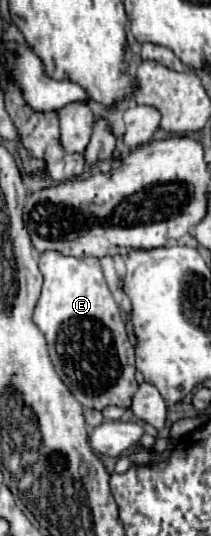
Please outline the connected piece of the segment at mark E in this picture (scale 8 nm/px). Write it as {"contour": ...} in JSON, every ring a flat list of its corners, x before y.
{"contour":[[44,251,40,255,40,273,44,285,32,321,46,337,58,377,88,409,102,411,110,405,128,409,138,389,134,379,134,347,100,263]]}

